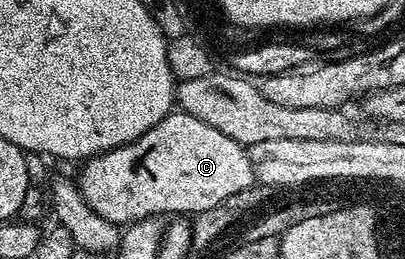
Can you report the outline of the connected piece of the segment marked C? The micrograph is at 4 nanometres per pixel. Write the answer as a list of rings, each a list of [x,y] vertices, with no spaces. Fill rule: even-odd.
[[[183,111],[169,113],[154,127],[150,127],[150,131],[126,143],[121,149],[111,149],[88,158],[79,169],[78,186],[82,199],[102,219],[121,227],[160,215],[156,213],[195,215],[209,211],[236,192],[254,185],[254,174],[247,148],[230,139],[228,135],[222,135],[222,131],[214,131],[214,127],[202,123],[202,119],[194,119],[194,115]]]

